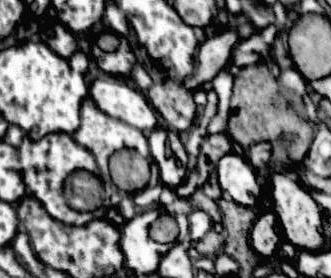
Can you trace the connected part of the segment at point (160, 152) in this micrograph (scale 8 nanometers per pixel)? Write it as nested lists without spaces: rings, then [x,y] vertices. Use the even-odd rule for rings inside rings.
[[[156,128],[148,136],[150,154],[160,168],[160,180],[174,190],[186,176],[186,150],[178,138],[178,134],[170,128]]]

